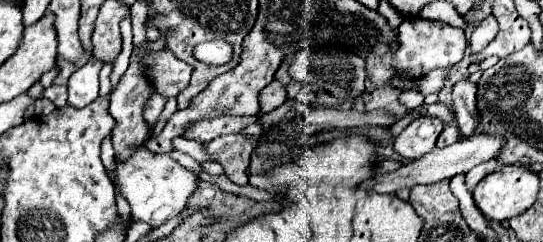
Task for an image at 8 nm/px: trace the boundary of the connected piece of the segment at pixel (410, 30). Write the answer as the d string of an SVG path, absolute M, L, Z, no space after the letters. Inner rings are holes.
M404 19L398 27L398 51L392 57L392 67L410 79L420 79L432 69L440 67L452 67L458 61L462 61L466 49L466 37L464 31L458 27L450 27L442 21L430 21L430 19Z

